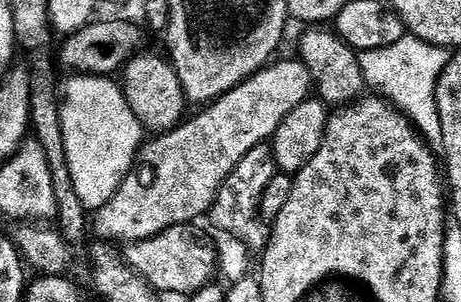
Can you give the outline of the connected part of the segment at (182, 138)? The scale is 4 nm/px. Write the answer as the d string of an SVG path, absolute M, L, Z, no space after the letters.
M279 61L265 65L253 77L247 77L241 85L234 87L226 95L205 104L201 108L204 110L197 117L189 116L175 129L145 140L136 155L136 164L124 176L116 194L101 209L95 210L94 225L96 221L96 233L100 236L97 238L108 243L145 241L175 225L192 225L199 217L203 218L209 213L230 171L234 171L234 167L238 167L238 163L242 163L242 159L246 159L246 155L250 155L254 147L271 142L282 119L286 119L286 115L290 115L294 107L309 100L313 92L312 76L303 61Z

